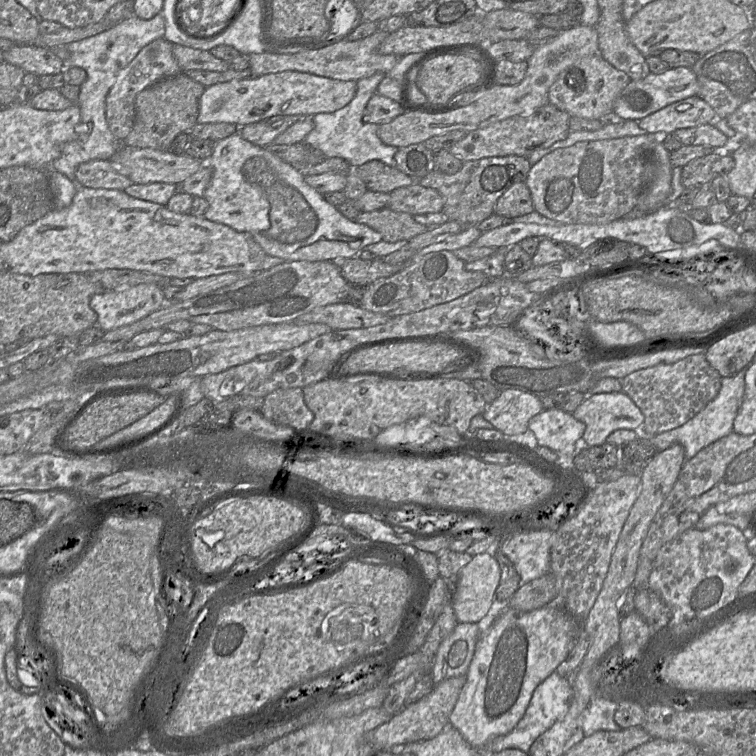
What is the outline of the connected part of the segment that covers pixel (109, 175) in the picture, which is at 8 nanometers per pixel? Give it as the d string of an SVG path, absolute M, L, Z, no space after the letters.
M97 159L81 163L75 171L74 181L79 187L114 190L125 190L134 184L119 173L109 160Z

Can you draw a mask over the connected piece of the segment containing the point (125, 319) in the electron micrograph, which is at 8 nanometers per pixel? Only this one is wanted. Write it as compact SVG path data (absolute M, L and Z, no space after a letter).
M143 283L95 294L90 299L90 307L97 314L97 326L107 332L148 316L165 302L161 285Z

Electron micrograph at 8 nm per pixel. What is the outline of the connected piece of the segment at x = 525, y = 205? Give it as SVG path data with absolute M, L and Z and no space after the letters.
M516 182L498 199L494 213L516 218L534 211L530 190L525 182Z

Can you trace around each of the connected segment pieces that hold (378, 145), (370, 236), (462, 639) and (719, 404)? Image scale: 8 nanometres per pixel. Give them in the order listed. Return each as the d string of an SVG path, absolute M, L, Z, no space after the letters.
M376 72L357 80L356 94L349 104L332 113L315 114L312 117L313 129L305 137L304 143L320 151L326 158L345 160L352 169L372 160L395 167L394 156L398 148L384 144L378 137L378 125L364 121L366 105L386 75L384 72Z
M239 132L213 143L211 157L202 162L212 171L203 196L209 204L204 214L206 219L227 225L238 232L250 233L267 254L284 261L331 261L337 264L340 260L356 257L367 245L382 240L378 232L347 219L335 206L327 203L323 195L305 182L298 169L265 148L246 141Z
M495 598L487 615L478 623L457 623L452 633L442 641L437 650L431 668L434 686L445 679L467 674L479 633L488 630L508 607L509 601Z
M744 367L734 376L722 377L721 388L718 395L684 425L651 436L650 440L657 452L662 452L673 444L680 444L684 448L685 459L689 460L705 447L729 435L733 431L734 419L743 402L747 369L748 367Z

